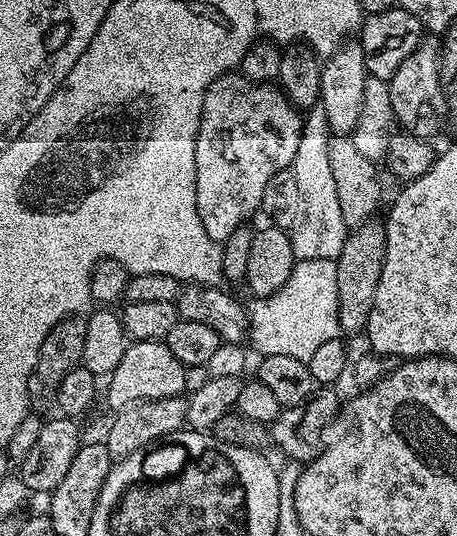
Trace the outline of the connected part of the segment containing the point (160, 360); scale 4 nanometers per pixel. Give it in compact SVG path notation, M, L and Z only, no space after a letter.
M137 340L128 343L117 370L113 370L107 384L107 404L111 410L122 410L140 400L156 400L159 397L183 396L188 391L187 365L173 358L173 350L163 340Z

